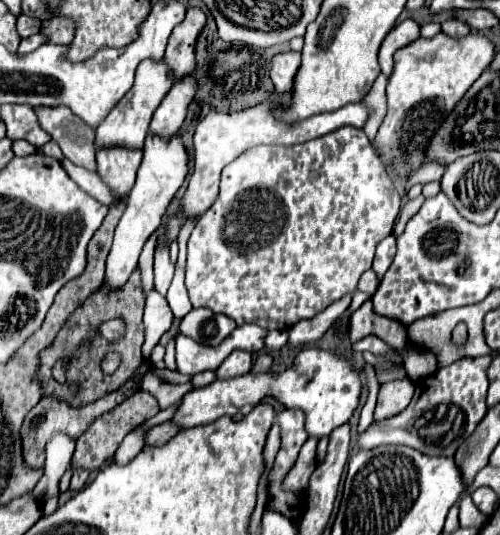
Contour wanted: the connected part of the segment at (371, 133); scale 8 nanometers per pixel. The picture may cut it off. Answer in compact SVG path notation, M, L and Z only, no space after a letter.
M379 74L377 80L375 80L375 84L371 86L369 94L363 98L363 104L369 110L369 118L367 118L365 126L363 126L363 130L365 130L365 134L367 134L369 140L375 138L375 132L377 132L377 128L379 128L383 116L385 116L385 108L387 108L385 88L387 88L387 76Z

